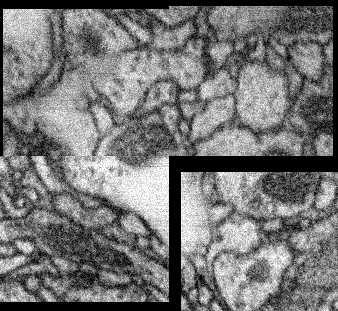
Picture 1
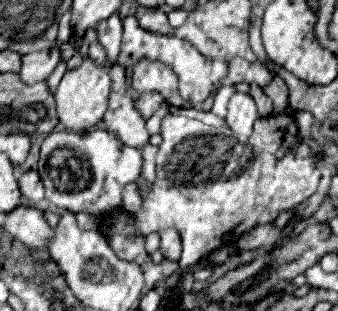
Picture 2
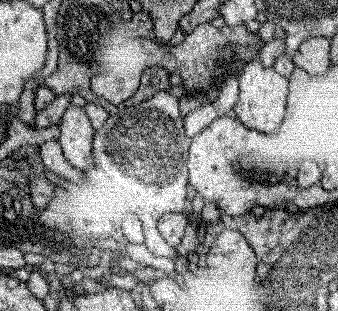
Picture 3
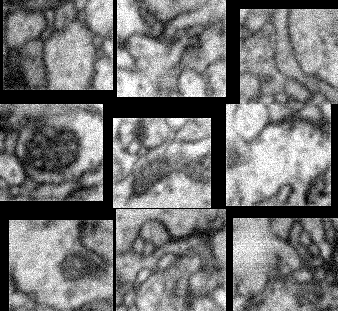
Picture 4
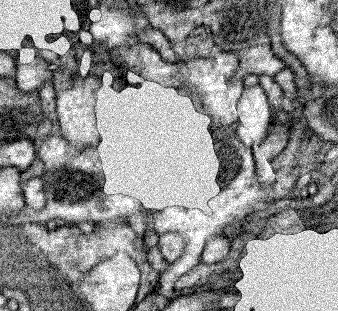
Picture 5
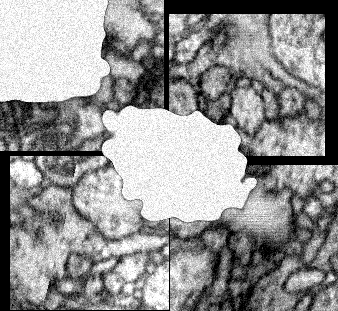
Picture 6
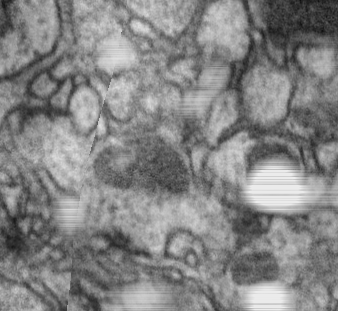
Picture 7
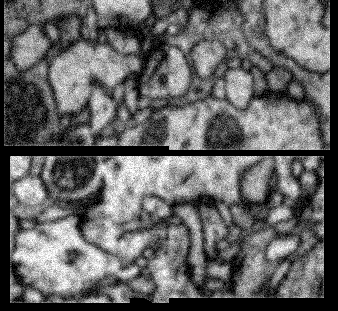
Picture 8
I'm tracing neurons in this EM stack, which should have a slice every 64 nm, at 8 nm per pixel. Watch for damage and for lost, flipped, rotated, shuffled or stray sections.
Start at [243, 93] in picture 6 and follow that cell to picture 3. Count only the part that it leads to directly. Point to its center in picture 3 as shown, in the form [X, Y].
[75, 135]

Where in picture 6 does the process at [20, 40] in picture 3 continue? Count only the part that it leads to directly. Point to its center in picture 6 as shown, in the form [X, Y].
[296, 42]

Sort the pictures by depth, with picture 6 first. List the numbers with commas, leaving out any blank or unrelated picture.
6, 8, 4, 7, 2, 1, 5, 3

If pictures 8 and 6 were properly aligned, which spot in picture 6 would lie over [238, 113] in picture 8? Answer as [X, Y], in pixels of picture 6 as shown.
[249, 141]

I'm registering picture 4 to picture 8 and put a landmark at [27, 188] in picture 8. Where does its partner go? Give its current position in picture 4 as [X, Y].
[4, 163]

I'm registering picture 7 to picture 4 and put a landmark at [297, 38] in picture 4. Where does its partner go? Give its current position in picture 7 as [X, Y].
[51, 21]

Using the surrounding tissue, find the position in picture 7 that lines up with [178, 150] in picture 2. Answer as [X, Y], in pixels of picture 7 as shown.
[171, 151]

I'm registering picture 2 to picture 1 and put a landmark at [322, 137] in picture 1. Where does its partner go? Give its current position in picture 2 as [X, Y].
[22, 137]

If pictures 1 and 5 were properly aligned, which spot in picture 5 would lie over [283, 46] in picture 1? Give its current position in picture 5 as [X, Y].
[53, 58]

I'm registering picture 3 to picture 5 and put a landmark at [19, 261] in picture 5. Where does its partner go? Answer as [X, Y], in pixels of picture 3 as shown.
[326, 243]

